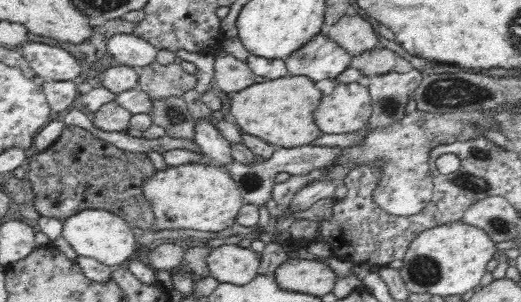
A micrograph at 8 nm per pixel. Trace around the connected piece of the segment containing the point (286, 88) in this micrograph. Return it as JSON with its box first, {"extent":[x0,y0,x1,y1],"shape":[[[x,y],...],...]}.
{"extent":[230,76,322,148],"shape":[[[285,76],[263,83],[254,83],[230,95],[230,112],[241,134],[257,137],[272,146],[292,148],[313,144],[322,132],[313,119],[313,112],[322,99],[315,82],[305,76]]]}

